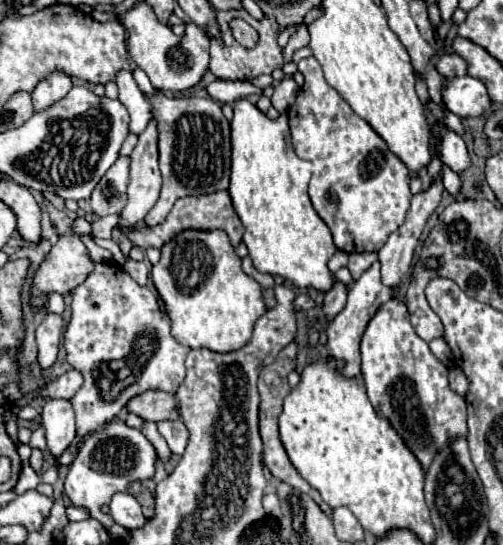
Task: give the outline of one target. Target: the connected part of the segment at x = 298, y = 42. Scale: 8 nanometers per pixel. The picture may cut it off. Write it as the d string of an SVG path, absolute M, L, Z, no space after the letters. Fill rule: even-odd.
M302 24L292 36L290 36L290 40L288 40L288 44L284 46L284 60L286 62L292 62L292 54L298 50L298 48L304 48L306 44L308 44L308 40L310 40L310 34L308 34L308 30L306 30L306 26Z

